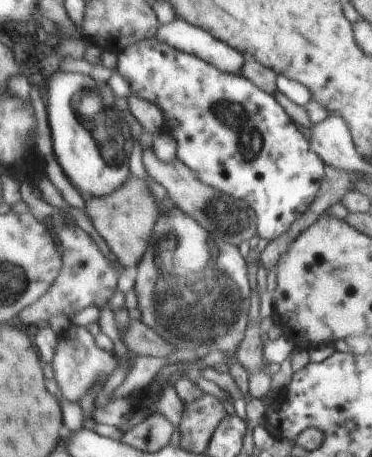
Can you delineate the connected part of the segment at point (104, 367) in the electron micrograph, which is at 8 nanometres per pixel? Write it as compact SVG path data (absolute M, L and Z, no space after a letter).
M72 323L68 331L59 337L51 367L61 395L72 403L80 404L96 385L102 385L114 373L118 367L118 358L112 351L100 349L94 335L86 327Z

